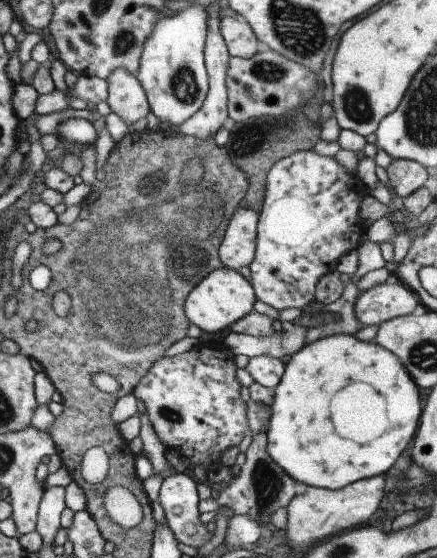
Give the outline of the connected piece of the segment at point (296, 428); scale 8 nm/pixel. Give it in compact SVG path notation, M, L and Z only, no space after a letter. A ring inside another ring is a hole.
M338 333L304 345L298 352L291 354L284 365L284 376L282 376L278 384L272 389L271 417L269 418L269 425L265 432L267 438L266 452L295 482L302 482L302 484L310 487L321 489L339 489L353 482L386 473L388 468L396 462L396 458L402 454L402 450L408 448L408 444L410 444L410 440L414 436L414 430L417 428L416 424L418 424L421 413L420 398L418 398L419 387L410 378L404 365L389 350L383 349L373 340L366 342L361 341L354 335Z

